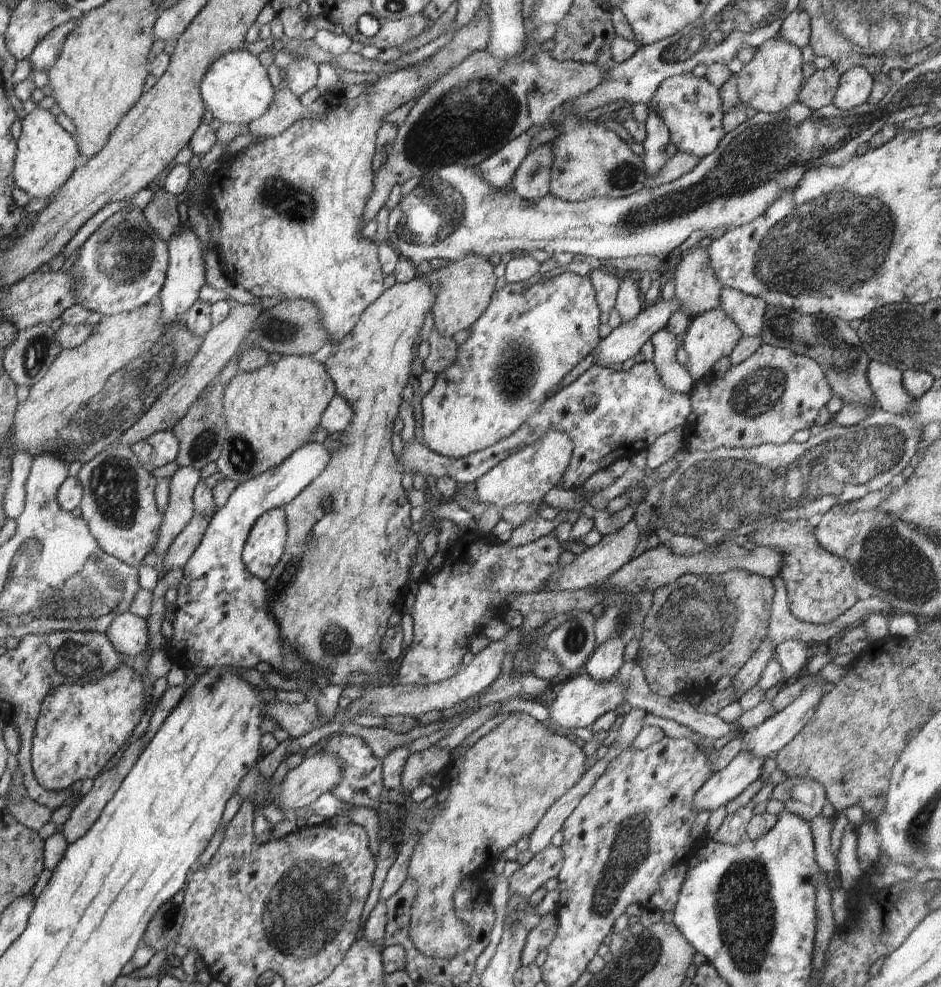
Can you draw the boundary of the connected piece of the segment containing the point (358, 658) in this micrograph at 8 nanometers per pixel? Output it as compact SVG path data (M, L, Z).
M420 276L413 278L407 283L396 283L392 287L385 290L358 319L354 330L351 330L341 341L334 341L331 346L332 350L329 353L326 362L323 363L328 371L330 378L335 384L335 392L340 395L344 402L348 403L353 409L350 424L341 432L338 439L340 448L331 452L326 468L302 491L294 500L283 506L287 522L287 539L282 558L274 567L272 574L267 578L265 584L269 592L269 611L277 620L279 629L281 630L282 638L293 648L293 652L300 658L313 666L313 669L324 673L329 680L330 685L339 685L348 683L349 686L356 684L368 684L366 691L369 691L373 686L370 686L370 681L376 681L378 674L381 677L382 669L386 669L390 663L382 660L382 655L379 649L380 641L384 633L388 630L388 618L394 612L403 612L405 596L408 592L408 574L412 565L412 556L415 550L420 546L417 535L411 530L411 510L412 505L408 500L407 491L402 487L403 466L396 460L392 452L390 438L393 434L392 426L394 420L398 416L398 408L403 398L403 392L407 389L410 378L410 365L415 357L412 346L418 338L418 333L422 328L424 317L427 312L431 311L431 306L435 301L435 292L433 287L429 285Z

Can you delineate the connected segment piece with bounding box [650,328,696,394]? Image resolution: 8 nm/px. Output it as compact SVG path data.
M660 329L650 338L653 344L653 363L667 389L677 393L689 393L694 390L696 381L688 374L687 367L680 366L676 359L676 350L680 347L672 332Z

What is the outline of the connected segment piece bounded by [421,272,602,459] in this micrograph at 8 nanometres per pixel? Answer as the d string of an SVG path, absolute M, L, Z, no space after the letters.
M566 272L545 280L540 278L539 281L529 288L524 283L506 283L503 288L495 289L486 310L470 326L470 336L468 336L468 339L463 344L457 344L454 362L436 375L431 390L422 397L422 432L424 433L424 444L438 454L459 459L484 450L496 444L501 439L508 438L511 434L514 434L526 422L526 419L529 419L541 409L544 401L548 398L548 394L552 394L554 390L558 390L558 386L564 380L564 376L599 345L599 342L602 340L598 335L600 312L601 308L599 307L594 287L588 275L583 277L575 273Z

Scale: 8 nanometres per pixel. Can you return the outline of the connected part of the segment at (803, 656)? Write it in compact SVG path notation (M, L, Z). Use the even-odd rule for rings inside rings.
M788 639L775 646L776 659L788 682L803 674L809 659L808 646L809 644L798 639Z

